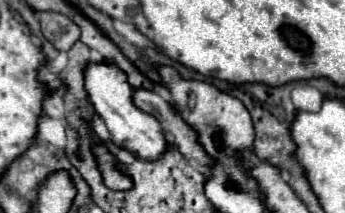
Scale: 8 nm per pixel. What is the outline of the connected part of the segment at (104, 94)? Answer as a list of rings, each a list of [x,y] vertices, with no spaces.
[[[100,62],[100,64],[88,64],[84,68],[84,88],[88,92],[88,98],[94,106],[94,110],[100,114],[104,124],[108,126],[112,134],[112,142],[128,152],[136,152],[138,158],[144,160],[156,160],[166,150],[166,138],[162,134],[162,128],[154,116],[142,112],[140,108],[134,108],[134,100],[130,96],[134,94],[128,76],[118,68],[114,62]]]

